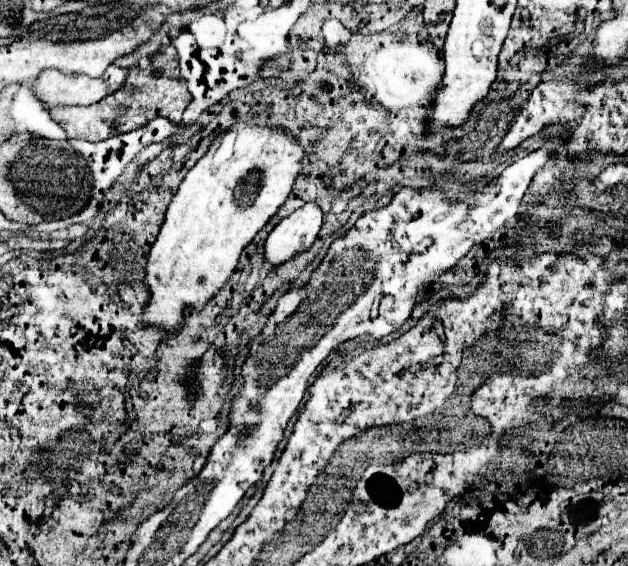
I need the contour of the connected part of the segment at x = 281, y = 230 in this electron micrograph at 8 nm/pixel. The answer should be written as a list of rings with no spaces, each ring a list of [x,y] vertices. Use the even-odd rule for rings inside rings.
[[[307,201],[303,207],[281,219],[265,241],[265,259],[269,265],[281,265],[293,255],[307,251],[323,223],[323,211],[317,201]]]

